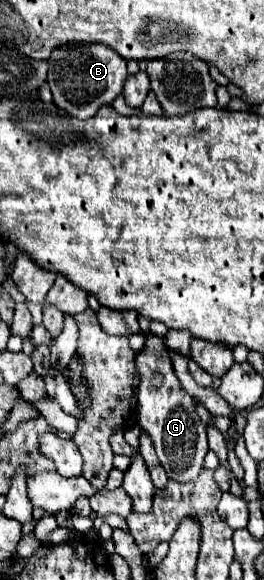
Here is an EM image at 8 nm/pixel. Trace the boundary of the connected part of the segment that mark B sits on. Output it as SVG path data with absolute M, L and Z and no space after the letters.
M75 43L63 47L67 47L67 51L61 53L61 47L57 47L49 57L47 83L53 93L53 103L79 119L89 119L97 113L101 105L113 103L113 99L123 93L123 85L129 75L127 63L119 53L115 53L107 45Z

